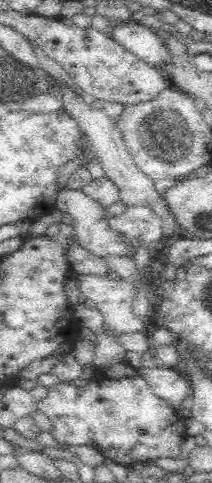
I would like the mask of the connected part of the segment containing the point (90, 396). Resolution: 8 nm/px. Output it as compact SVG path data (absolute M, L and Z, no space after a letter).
M125 359L100 367L83 388L68 381L50 386L48 394L36 402L36 408L49 418L52 423L50 432L59 444L96 446L106 458L125 467L146 459L178 458L182 450L180 446L188 437L184 416L156 396L139 369Z

